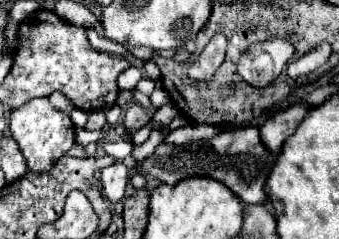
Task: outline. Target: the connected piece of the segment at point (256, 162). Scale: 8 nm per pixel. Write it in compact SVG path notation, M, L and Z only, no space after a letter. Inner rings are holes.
M250 126L250 128L224 130L210 140L192 140L182 146L164 142L154 150L154 154L136 164L136 172L146 178L160 180L162 184L178 184L186 178L196 178L196 176L212 178L226 184L226 188L232 190L244 204L260 204L266 202L264 182L266 176L270 174L272 164L274 164L274 154L262 146L258 128ZM266 158L268 158L268 168L266 168Z

